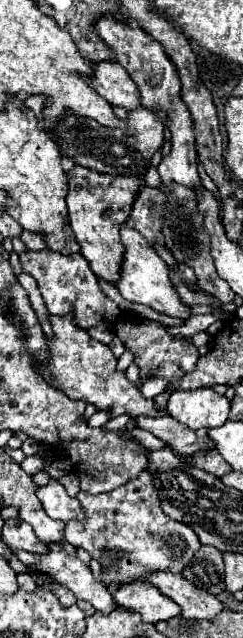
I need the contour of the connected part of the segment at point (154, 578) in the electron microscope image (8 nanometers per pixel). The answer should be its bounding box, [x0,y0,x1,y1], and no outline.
[136,572,224,618]

